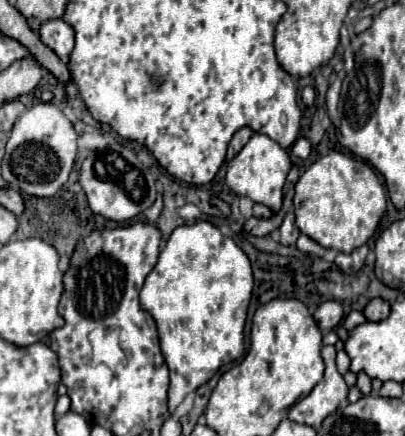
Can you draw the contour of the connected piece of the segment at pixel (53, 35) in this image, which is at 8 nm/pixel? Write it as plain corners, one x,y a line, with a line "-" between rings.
51,19
39,27
39,35
41,41
49,49
53,49
63,63
69,61
69,53
73,51
73,43
75,43
75,33
71,25
67,25
63,19

